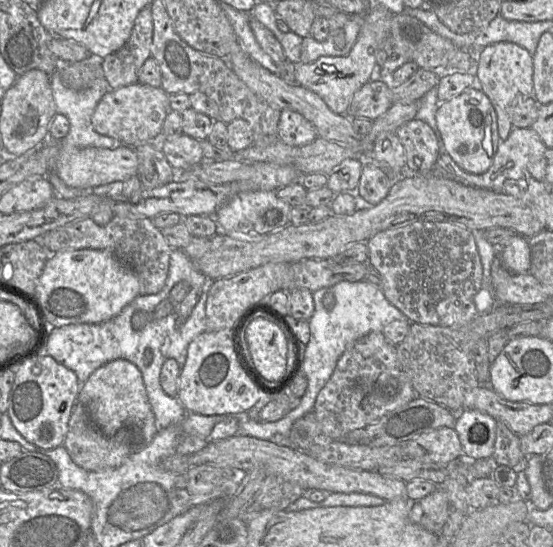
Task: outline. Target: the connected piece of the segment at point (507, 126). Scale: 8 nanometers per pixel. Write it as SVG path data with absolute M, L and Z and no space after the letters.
M498 42L477 52L473 69L476 77L471 87L481 89L492 103L496 115L498 134L501 141L508 138L513 129L511 107L518 97L533 96L533 58L525 48L512 42Z

